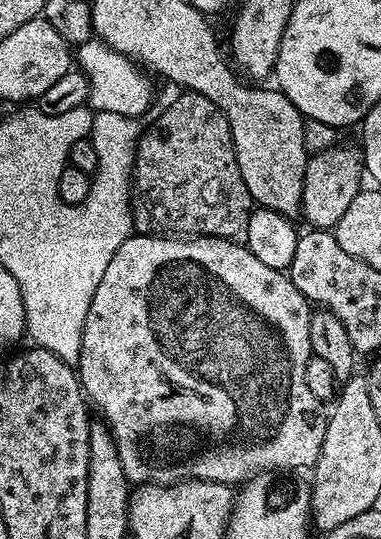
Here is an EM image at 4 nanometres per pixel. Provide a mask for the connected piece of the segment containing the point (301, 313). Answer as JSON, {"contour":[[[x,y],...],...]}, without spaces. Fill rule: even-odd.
{"contour":[[[130,235],[126,240],[120,242],[118,251],[114,251],[114,259],[110,259],[106,271],[102,274],[102,283],[98,283],[98,291],[94,291],[94,299],[90,299],[90,311],[86,311],[86,323],[82,331],[82,351],[80,352],[80,364],[78,366],[78,376],[80,387],[84,391],[85,398],[90,402],[91,408],[96,409],[108,430],[112,433],[114,443],[118,447],[118,459],[122,463],[122,471],[127,475],[129,482],[141,485],[175,485],[178,481],[217,481],[223,485],[235,486],[243,483],[250,477],[255,477],[257,473],[267,473],[277,471],[276,469],[304,469],[315,466],[318,455],[322,451],[322,439],[326,439],[326,427],[328,418],[325,406],[316,398],[314,391],[306,384],[306,367],[308,360],[314,355],[310,347],[310,319],[313,310],[310,303],[294,287],[294,283],[288,278],[287,272],[283,269],[266,267],[266,263],[261,263],[257,257],[250,255],[248,246],[236,239],[227,237],[194,237],[181,239],[176,235]]]}

